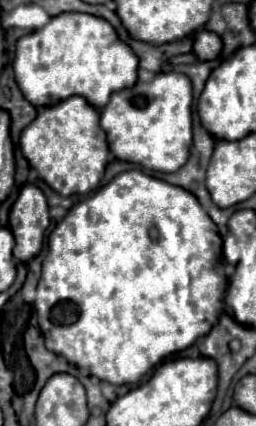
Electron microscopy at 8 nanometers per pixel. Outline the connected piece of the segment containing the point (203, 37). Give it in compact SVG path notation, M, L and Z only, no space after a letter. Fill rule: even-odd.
M208 29L198 31L196 41L194 41L194 53L198 55L200 61L212 61L220 55L220 51L222 51L220 35L216 35L214 31L208 31Z

